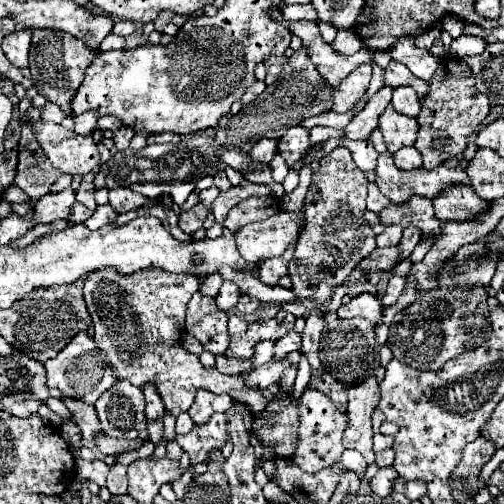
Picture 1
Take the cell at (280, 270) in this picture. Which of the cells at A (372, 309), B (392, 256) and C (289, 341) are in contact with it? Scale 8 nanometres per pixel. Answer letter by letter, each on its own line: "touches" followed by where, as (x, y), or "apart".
A: apart
B: apart
C: apart

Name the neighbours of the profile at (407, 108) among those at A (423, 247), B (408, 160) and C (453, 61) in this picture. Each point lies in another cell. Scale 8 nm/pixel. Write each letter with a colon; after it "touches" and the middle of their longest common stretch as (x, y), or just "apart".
A: apart
B: apart
C: touches (420, 108)

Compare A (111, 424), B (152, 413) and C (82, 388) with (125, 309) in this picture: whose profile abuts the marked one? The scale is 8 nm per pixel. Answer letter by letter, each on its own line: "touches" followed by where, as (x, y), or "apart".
A: touches (130, 382)
B: touches (158, 394)
C: touches (105, 356)

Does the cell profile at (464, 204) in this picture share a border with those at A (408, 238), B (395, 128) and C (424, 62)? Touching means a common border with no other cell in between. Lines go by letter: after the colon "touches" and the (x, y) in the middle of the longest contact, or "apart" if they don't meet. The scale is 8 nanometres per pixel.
A: apart
B: apart
C: apart

